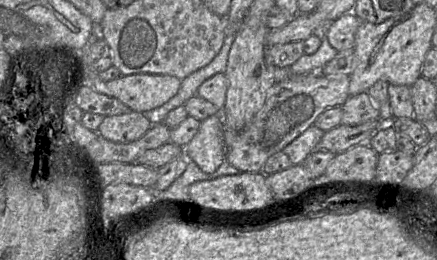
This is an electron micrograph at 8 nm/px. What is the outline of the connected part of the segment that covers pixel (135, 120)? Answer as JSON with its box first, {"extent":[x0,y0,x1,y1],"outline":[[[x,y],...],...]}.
{"extent":[97,111,151,143],"outline":[[[131,111],[121,115],[105,116],[97,133],[112,142],[129,143],[141,138],[151,125],[141,112]]]}

